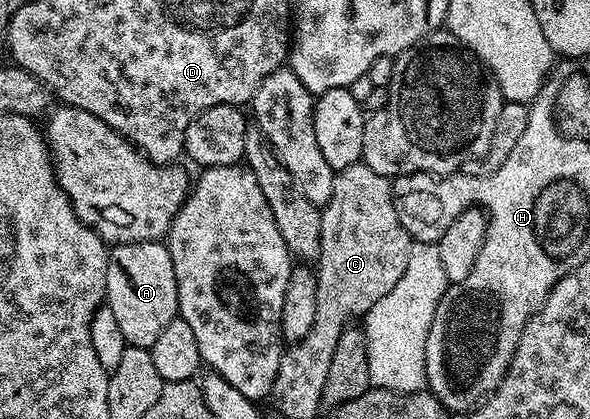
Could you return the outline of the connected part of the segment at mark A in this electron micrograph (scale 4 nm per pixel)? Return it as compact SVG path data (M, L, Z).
M163 241L114 246L107 254L105 287L105 303L117 318L121 335L125 335L128 345L150 349L157 335L161 335L161 331L169 327L169 323L179 312L177 275L173 271L173 259Z

